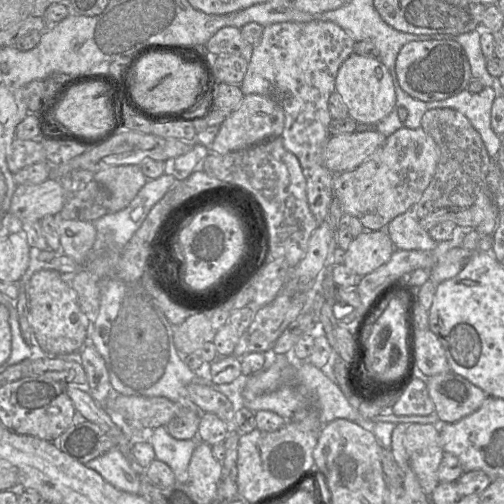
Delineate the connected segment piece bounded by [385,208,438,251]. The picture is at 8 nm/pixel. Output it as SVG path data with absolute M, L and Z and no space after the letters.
M413 208L395 217L385 228L395 249L432 251L436 242L419 223Z

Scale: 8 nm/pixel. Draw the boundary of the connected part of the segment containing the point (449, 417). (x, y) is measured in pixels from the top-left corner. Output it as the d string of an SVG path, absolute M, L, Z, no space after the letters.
M451 371L426 379L434 412L442 423L455 423L479 409L487 394Z

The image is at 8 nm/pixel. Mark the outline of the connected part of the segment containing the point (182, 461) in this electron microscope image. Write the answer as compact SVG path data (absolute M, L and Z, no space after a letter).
M165 426L150 431L150 444L156 459L166 463L178 482L185 483L188 478L188 466L198 438L178 440L172 437Z

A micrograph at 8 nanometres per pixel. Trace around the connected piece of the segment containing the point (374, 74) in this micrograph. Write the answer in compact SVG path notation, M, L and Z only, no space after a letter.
M351 54L338 70L335 91L346 105L348 116L357 123L375 124L389 115L396 106L391 73L378 58Z

